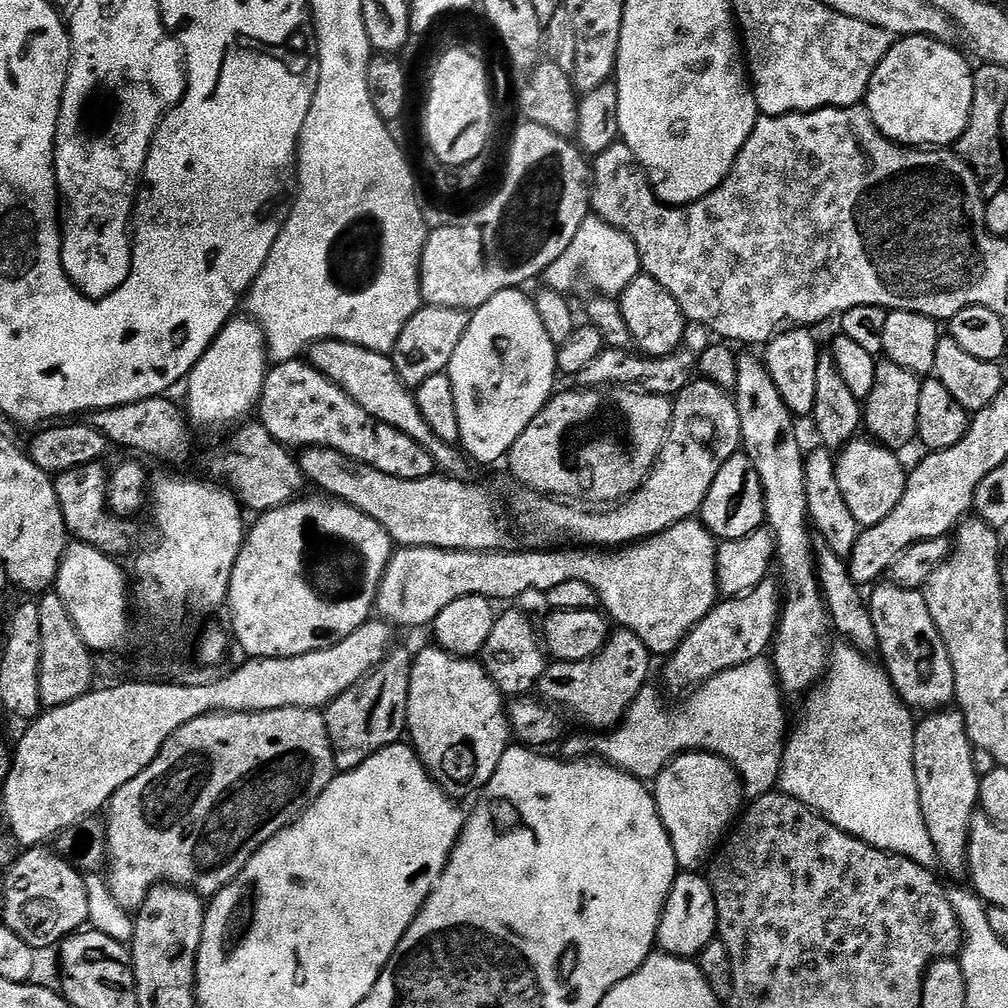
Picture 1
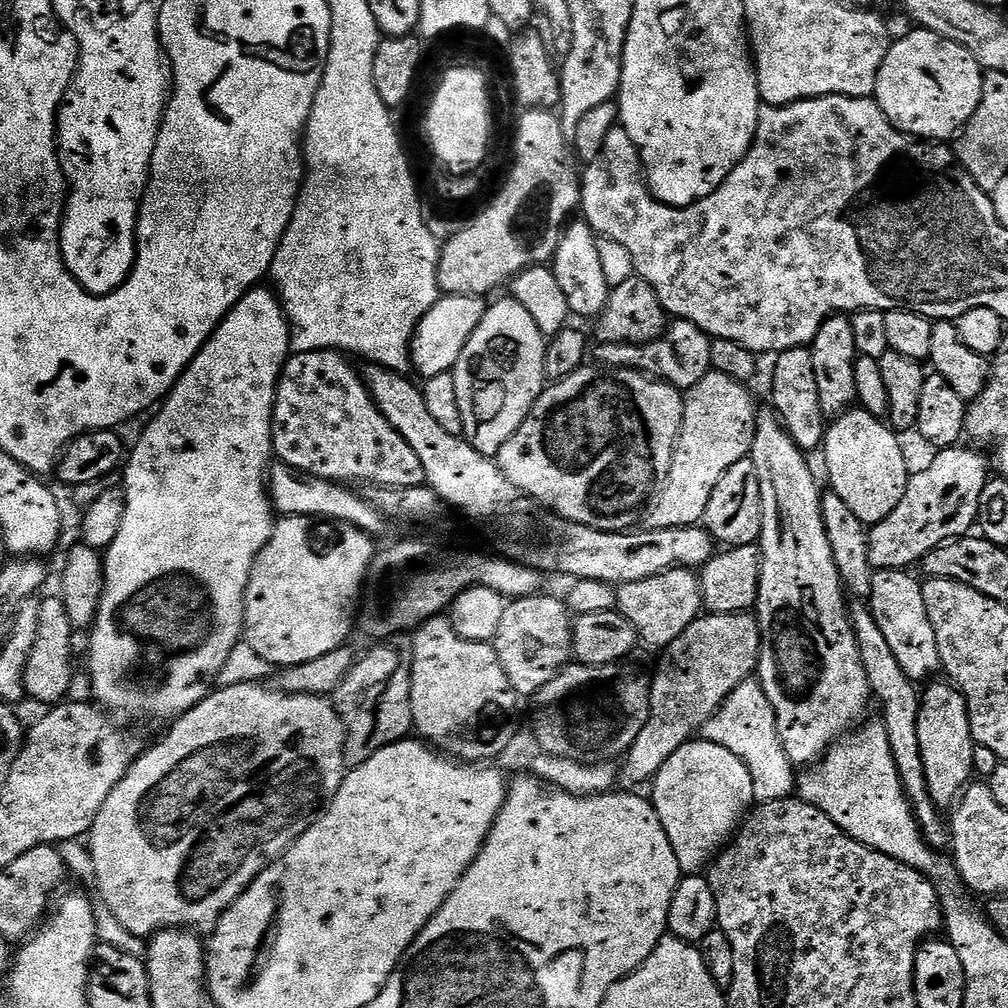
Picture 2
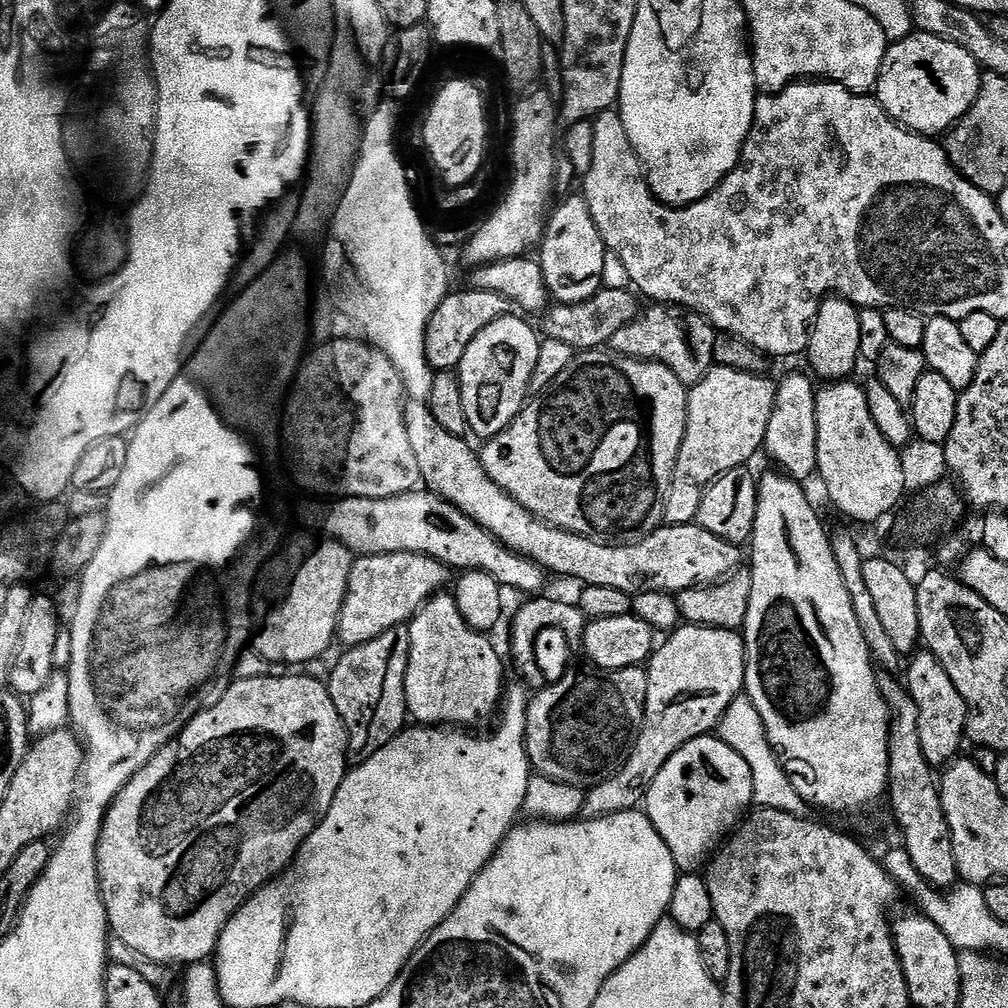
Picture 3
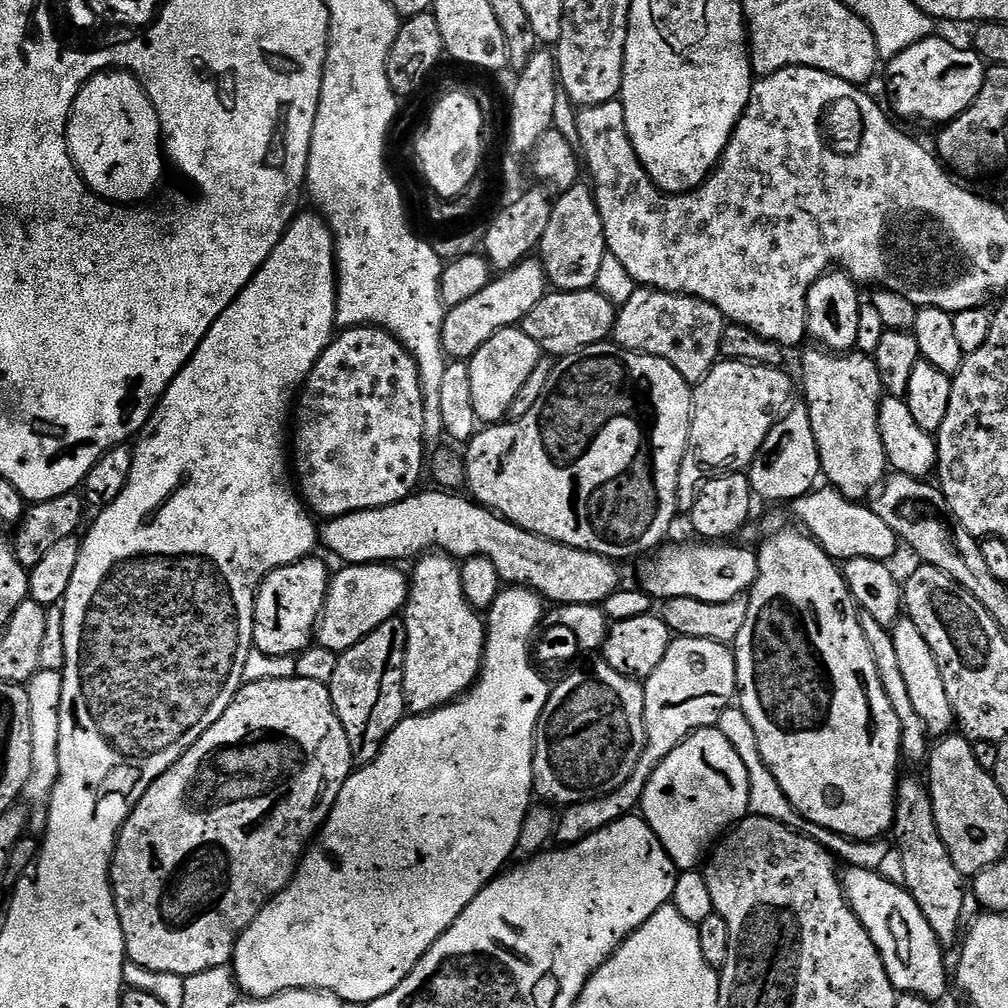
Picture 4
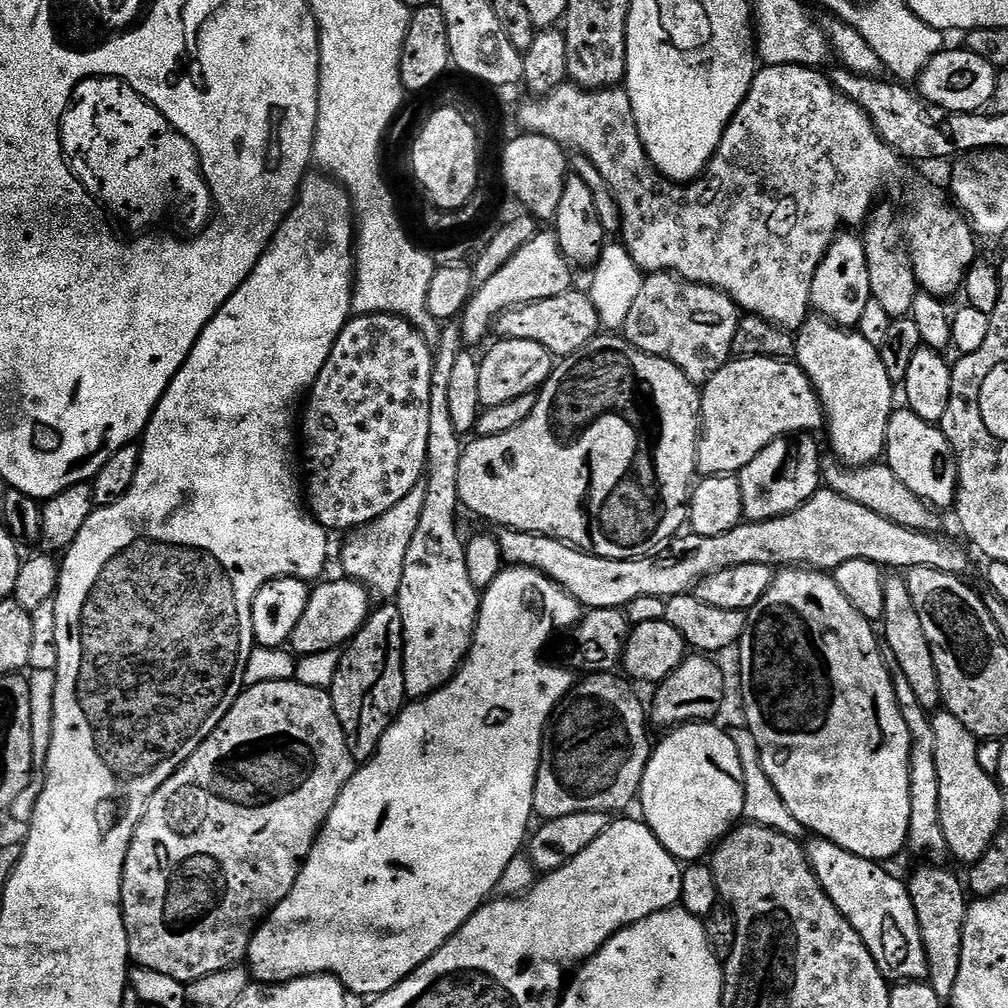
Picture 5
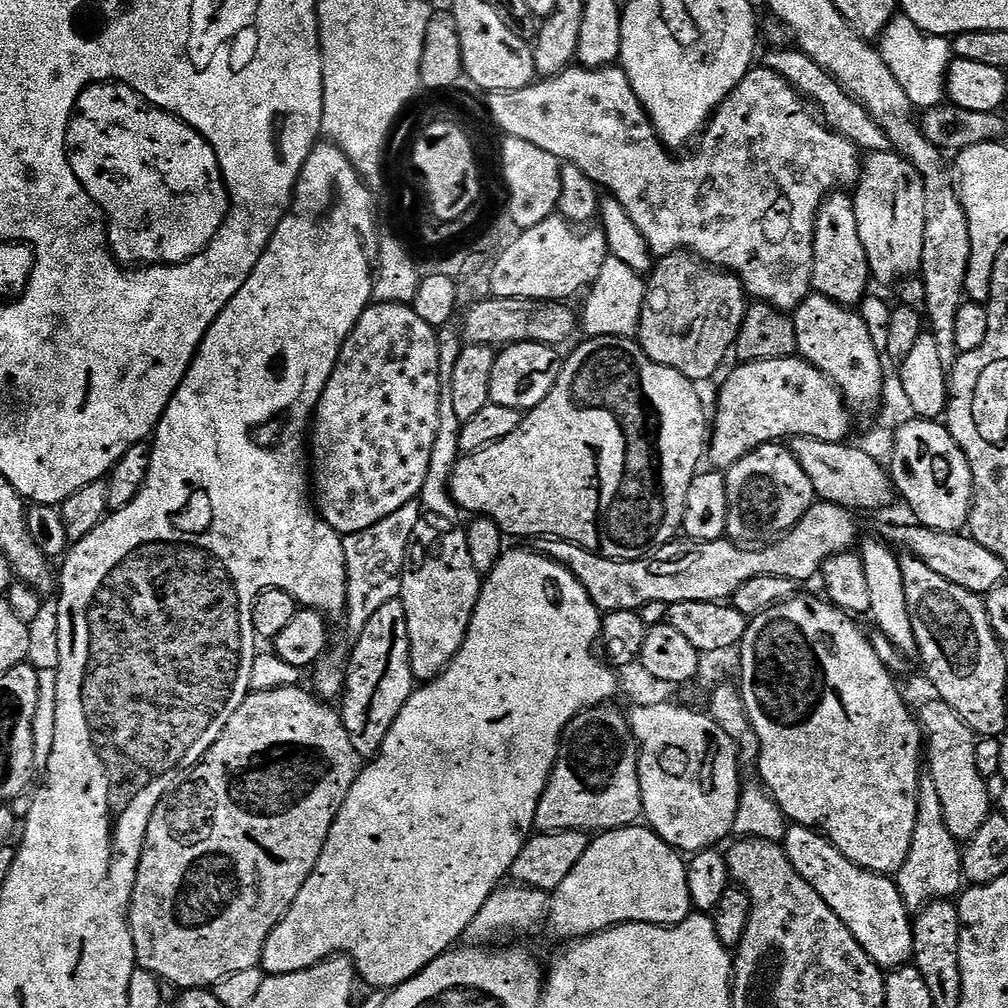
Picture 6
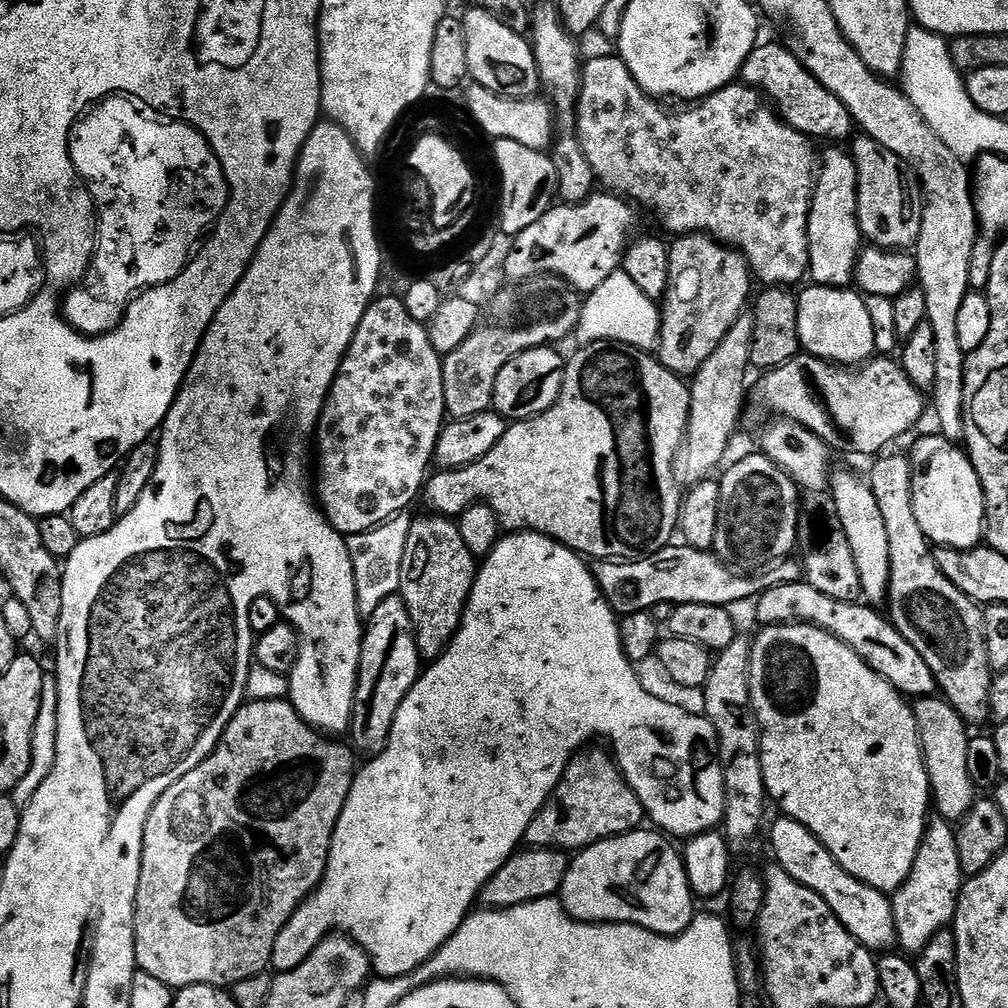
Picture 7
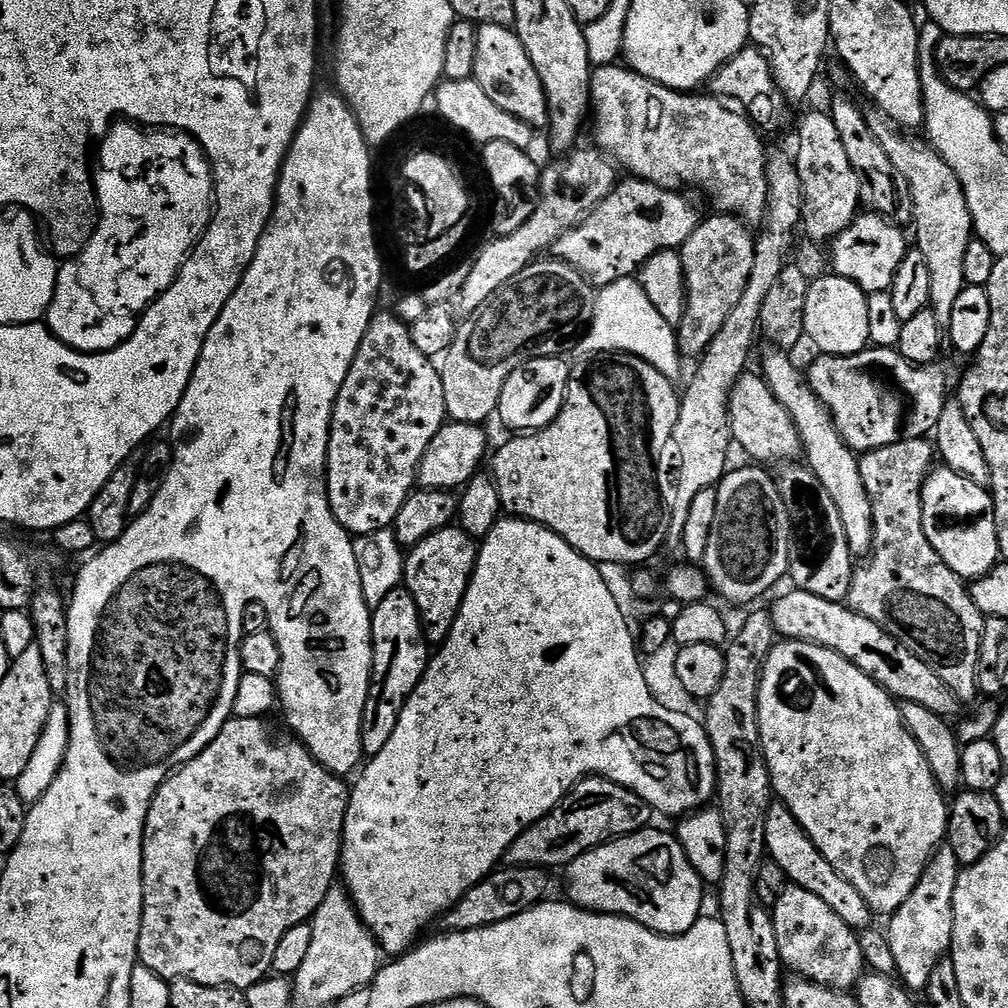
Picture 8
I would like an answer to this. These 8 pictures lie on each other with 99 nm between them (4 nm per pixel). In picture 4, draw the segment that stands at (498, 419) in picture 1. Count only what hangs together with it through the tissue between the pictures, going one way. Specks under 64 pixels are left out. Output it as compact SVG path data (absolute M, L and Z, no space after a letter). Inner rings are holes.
M520 326L504 328L473 354L468 364L470 394L474 397L474 410L481 422L491 426L507 417L510 402L518 398L522 382L534 374L534 366L538 366L541 359L542 353L534 338L530 338Z

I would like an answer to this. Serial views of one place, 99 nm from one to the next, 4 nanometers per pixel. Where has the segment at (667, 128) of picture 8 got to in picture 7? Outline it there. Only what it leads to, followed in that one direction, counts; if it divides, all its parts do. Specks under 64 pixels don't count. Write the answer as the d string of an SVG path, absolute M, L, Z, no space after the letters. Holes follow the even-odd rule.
M619 55L596 56L585 63L580 78L580 101L576 103L576 135L580 138L580 145L586 154L586 162L594 170L599 187L617 196L623 196L633 205L653 212L660 219L660 224L671 234L685 232L705 232L722 244L728 245L741 252L748 259L748 266L752 269L753 277L764 286L796 286L800 279L808 276L808 211L812 205L812 190L814 187L814 173L818 168L818 152L815 152L813 141L803 136L798 130L784 123L775 111L766 103L765 97L757 89L749 88L743 82L733 82L726 88L719 88L710 96L705 96L689 112L671 112L663 108L659 99L653 98L638 86L634 74L621 60Z

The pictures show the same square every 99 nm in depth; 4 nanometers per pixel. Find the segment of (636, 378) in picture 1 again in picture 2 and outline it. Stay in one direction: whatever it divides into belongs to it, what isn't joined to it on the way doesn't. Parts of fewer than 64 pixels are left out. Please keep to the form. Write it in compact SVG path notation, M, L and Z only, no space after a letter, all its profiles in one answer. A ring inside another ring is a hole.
M673 319L669 323L664 335L659 336L658 339L652 340L648 344L597 343L597 348L596 345L594 348L594 356L596 352L595 363L606 368L629 368L635 372L642 372L657 380L662 380L674 388L687 390L693 388L698 382L702 382L702 378L706 378L706 374L712 371L712 363L710 362L710 346L712 341L713 337L708 336L698 326L694 326L694 322Z

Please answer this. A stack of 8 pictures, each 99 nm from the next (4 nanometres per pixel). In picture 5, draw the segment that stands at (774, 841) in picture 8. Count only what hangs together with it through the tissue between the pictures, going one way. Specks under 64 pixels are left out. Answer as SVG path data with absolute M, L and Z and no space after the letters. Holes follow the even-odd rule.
M823 838L810 840L806 844L808 861L822 890L830 902L838 906L850 926L858 930L884 979L889 982L925 979L928 974L926 950L907 883L891 876L883 863L858 858L858 854L850 854L842 850L842 846Z

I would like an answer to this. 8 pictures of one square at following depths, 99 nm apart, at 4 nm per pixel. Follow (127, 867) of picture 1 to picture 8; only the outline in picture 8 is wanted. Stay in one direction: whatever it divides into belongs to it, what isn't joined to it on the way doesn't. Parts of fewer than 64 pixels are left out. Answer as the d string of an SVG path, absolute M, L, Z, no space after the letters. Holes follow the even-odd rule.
M233 715L219 734L193 760L177 768L159 788L156 797L148 805L148 817L144 823L144 905L142 906L142 926L138 934L139 963L146 965L163 980L189 980L202 986L215 988L239 988L247 990L259 980L265 979L273 971L274 954L279 944L284 943L286 934L299 929L299 924L307 925L312 915L322 906L322 898L338 880L340 868L340 847L344 841L344 823L348 809L350 788L341 777L326 770L308 753L308 747L291 735L285 734L279 740L272 736L261 717L242 718Z

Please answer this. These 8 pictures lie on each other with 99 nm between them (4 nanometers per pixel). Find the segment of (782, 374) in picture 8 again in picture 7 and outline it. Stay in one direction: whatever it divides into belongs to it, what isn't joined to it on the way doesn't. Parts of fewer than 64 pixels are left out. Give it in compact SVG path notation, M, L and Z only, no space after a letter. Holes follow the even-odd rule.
M840 468L831 473L830 494L836 503L838 518L835 523L846 534L846 542L850 542L850 550L854 554L854 566L858 566L860 579L860 596L869 605L880 606L889 599L892 587L892 571L890 570L890 534L886 534L886 522L882 519L882 506L878 506L878 498L874 498L874 490L868 485L863 475L851 472L848 468Z

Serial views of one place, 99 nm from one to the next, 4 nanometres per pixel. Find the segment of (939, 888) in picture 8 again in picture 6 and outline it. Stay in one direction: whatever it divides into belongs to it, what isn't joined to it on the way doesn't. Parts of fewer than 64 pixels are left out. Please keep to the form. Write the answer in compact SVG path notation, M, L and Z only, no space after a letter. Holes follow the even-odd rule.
M927 774L921 775L918 814L914 818L910 854L906 854L906 862L902 862L894 874L896 889L898 894L902 894L902 902L908 907L909 913L921 912L926 905L935 904L937 900L948 900L952 895L955 897L965 887L963 857L961 841L956 840L954 834L950 834L950 826L946 826L946 814L942 814L942 798L938 795L938 786L934 786L934 778Z

